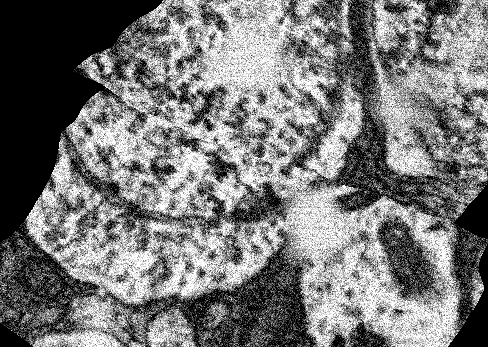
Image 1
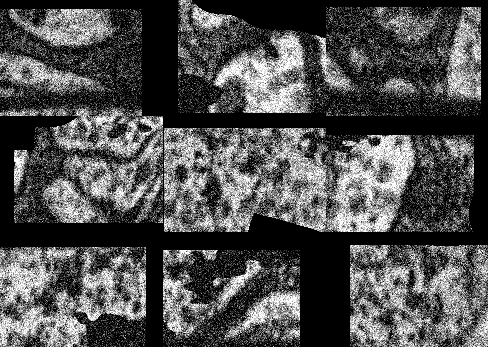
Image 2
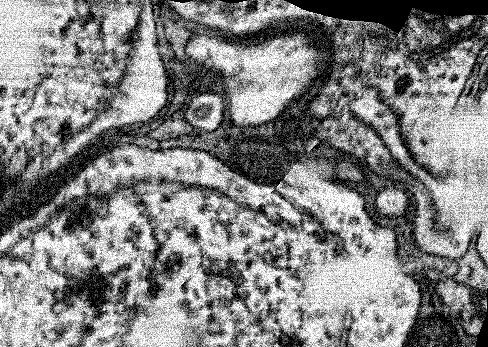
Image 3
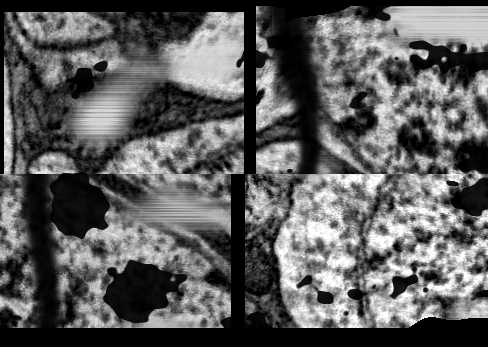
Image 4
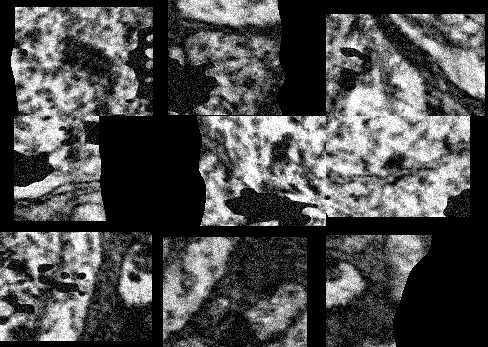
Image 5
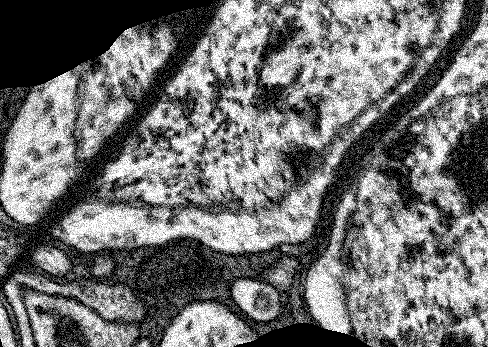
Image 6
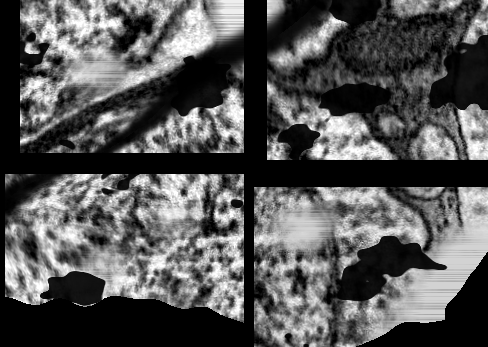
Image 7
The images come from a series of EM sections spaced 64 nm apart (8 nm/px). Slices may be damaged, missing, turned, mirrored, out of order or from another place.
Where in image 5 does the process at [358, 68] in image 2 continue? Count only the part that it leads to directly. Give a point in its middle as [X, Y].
[217, 309]

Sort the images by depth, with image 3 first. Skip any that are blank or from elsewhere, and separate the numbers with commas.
3, 6, 5, 2, 4, 1, 7

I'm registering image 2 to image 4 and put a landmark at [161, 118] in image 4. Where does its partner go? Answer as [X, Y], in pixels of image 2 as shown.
[116, 78]

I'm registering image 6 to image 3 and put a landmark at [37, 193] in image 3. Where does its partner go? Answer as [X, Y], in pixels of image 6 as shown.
[349, 168]

